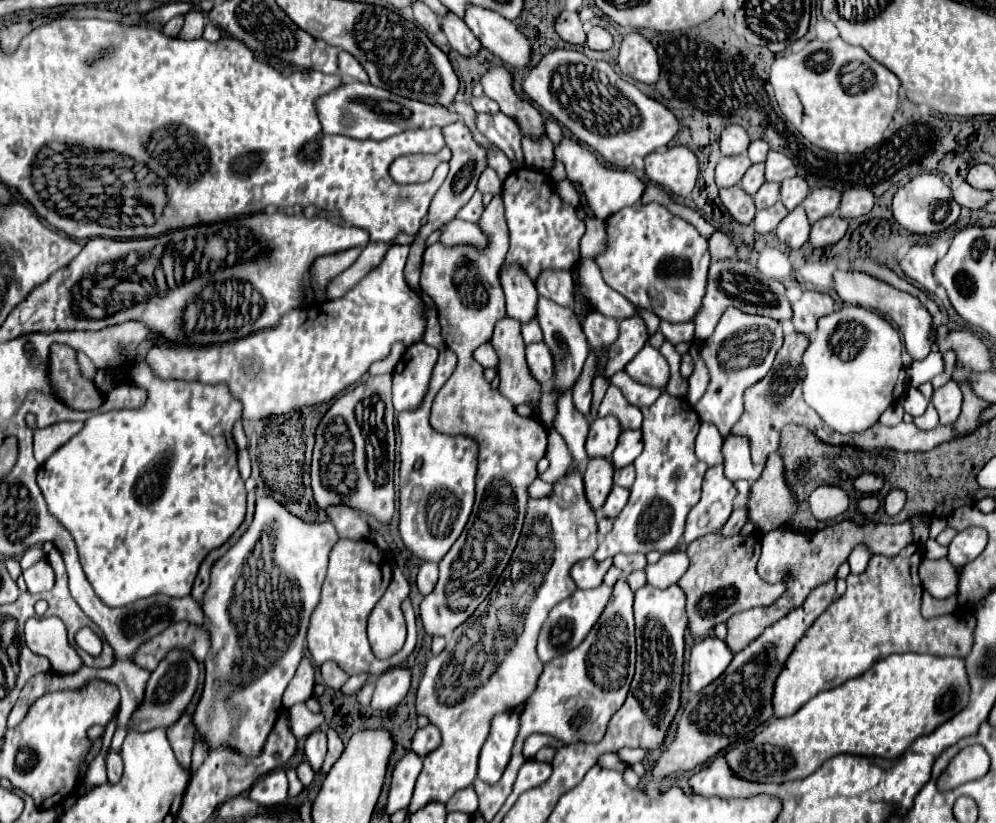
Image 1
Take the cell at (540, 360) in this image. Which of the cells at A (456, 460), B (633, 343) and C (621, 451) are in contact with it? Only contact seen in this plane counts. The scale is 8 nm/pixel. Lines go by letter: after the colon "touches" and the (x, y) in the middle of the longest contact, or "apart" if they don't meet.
A: apart
B: apart
C: apart

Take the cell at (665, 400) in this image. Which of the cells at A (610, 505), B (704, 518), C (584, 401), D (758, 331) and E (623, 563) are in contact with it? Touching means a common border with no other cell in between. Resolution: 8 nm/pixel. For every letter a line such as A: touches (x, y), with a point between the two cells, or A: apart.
A: touches (625, 505)
B: touches (694, 504)
C: apart
D: touches (697, 413)
E: touches (628, 553)

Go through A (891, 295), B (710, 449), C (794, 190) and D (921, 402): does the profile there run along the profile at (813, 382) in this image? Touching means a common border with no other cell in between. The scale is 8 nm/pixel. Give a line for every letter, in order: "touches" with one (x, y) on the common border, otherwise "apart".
A: touches (903, 344)
B: apart
C: apart
D: touches (903, 393)

